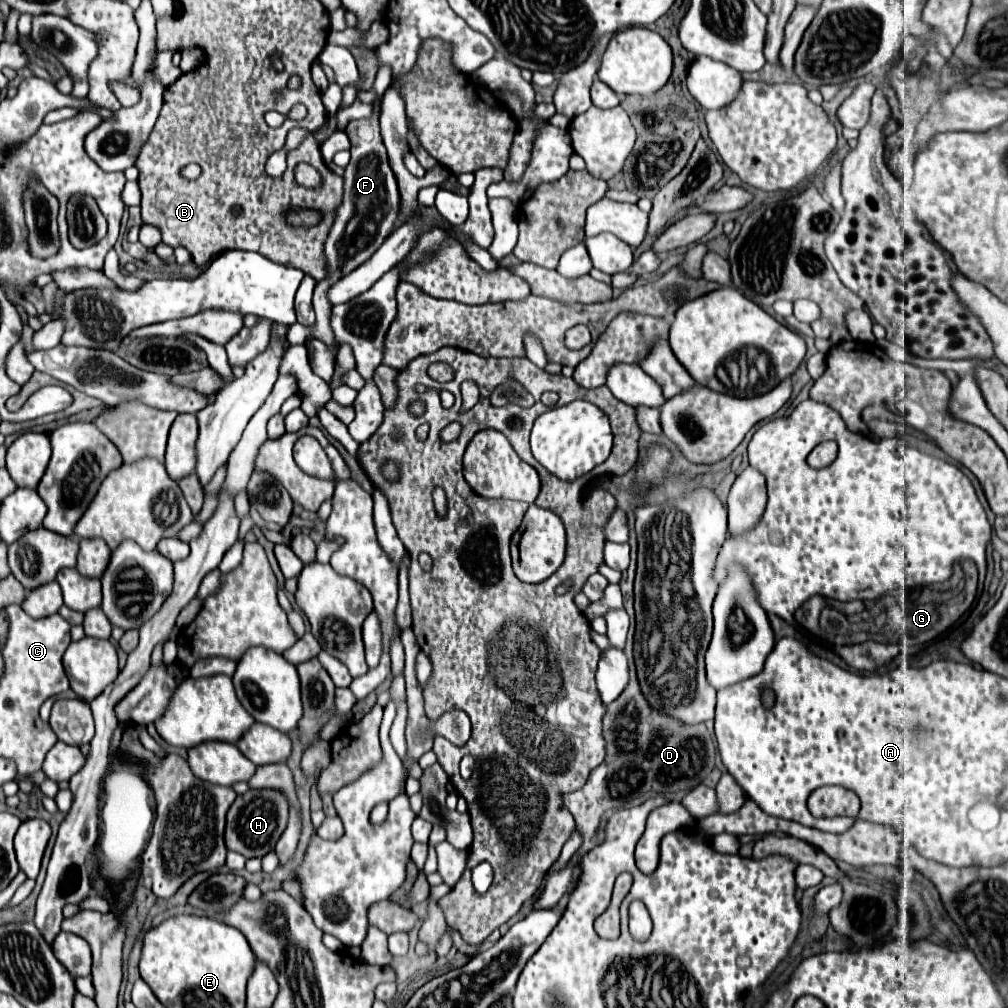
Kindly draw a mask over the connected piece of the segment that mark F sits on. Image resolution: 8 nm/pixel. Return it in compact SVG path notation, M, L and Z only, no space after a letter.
M377 118L353 120L345 128L345 132L351 140L351 162L347 164L343 176L345 178L343 206L339 206L339 214L325 242L325 254L329 260L329 278L317 282L315 286L315 294L313 294L313 308L317 314L315 326L307 328L299 323L291 325L287 333L287 340L291 345L303 344L311 334L323 342L329 342L329 346L337 346L329 326L331 304L327 302L327 298L323 298L323 290L327 290L327 286L335 284L339 278L347 276L365 260L369 260L373 252L385 242L385 238L395 230L397 216L401 214L401 196L397 192L397 178L389 166L387 150L379 134Z

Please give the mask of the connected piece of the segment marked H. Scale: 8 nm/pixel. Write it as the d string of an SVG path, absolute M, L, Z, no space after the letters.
M249 790L243 796L237 796L233 806L227 812L225 826L225 844L227 850L239 852L245 858L263 858L271 850L275 850L277 840L287 828L287 800L279 796L275 790Z

